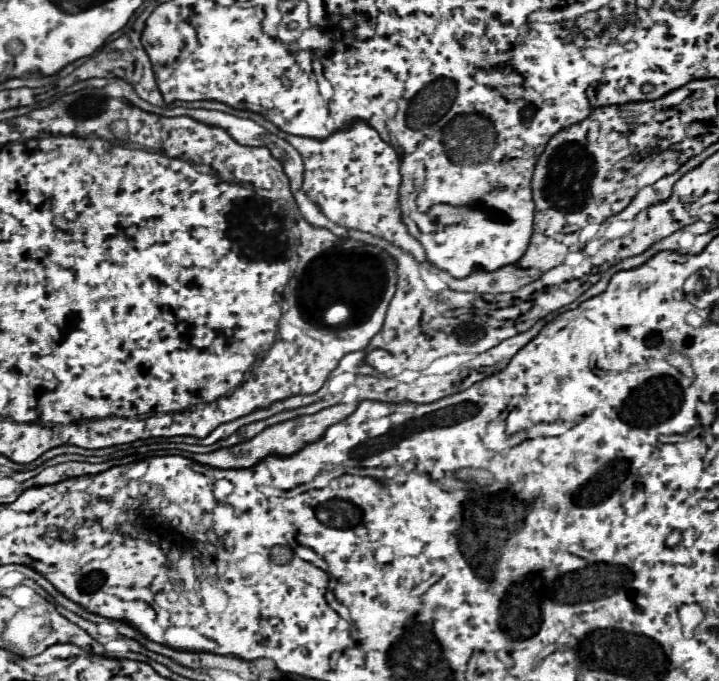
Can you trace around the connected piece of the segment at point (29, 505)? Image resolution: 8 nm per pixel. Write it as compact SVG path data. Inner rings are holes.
M41 486L41 488L29 488L27 492L23 492L19 496L17 502L9 504L7 508L13 510L13 512L35 512L43 504L45 504L45 486Z

